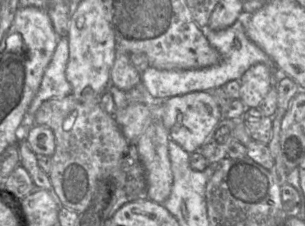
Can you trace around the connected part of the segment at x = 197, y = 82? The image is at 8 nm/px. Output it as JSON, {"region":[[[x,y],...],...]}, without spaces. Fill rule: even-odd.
{"region":[[[238,19],[233,25],[223,30],[204,30],[210,45],[221,55],[221,61],[218,64],[190,70],[160,70],[149,66],[141,73],[141,82],[128,91],[123,91],[110,83],[108,91],[113,96],[116,109],[123,109],[132,103],[147,103],[151,99],[167,99],[194,91],[212,92],[229,81],[239,80],[256,63],[263,63],[274,72],[276,71],[277,66],[274,61],[246,35],[244,19]],[[235,40],[240,42],[238,49],[234,46]]]}

